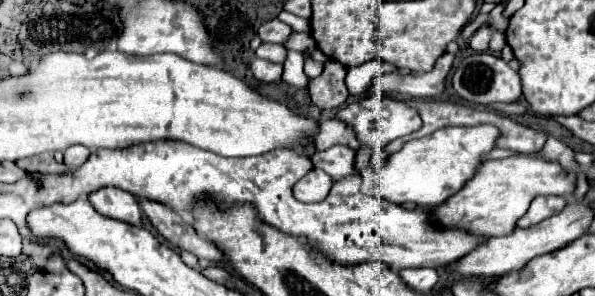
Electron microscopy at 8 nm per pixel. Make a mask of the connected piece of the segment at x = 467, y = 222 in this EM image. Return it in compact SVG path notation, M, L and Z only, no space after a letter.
M510 156L502 160L482 162L474 176L452 194L446 202L434 206L432 216L440 226L464 230L472 236L500 236L510 234L516 221L526 214L532 198L540 194L572 194L576 188L574 174L562 170L556 160L544 160L534 156Z

